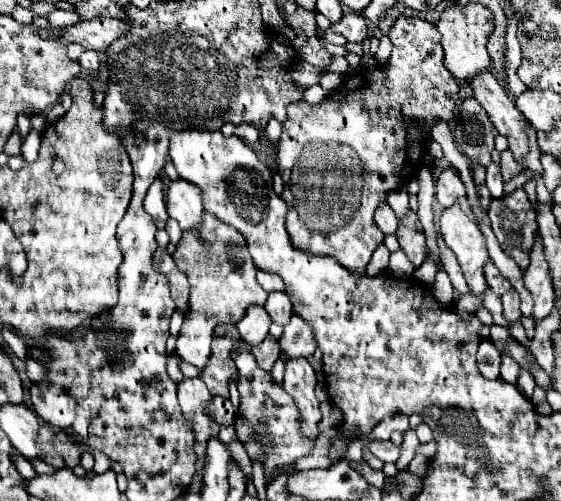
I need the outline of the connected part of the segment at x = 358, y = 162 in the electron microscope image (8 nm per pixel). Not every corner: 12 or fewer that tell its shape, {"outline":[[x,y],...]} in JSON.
{"outline":[[389,30],[387,64],[289,104],[287,232],[365,272],[373,212],[455,118],[441,32]]}

